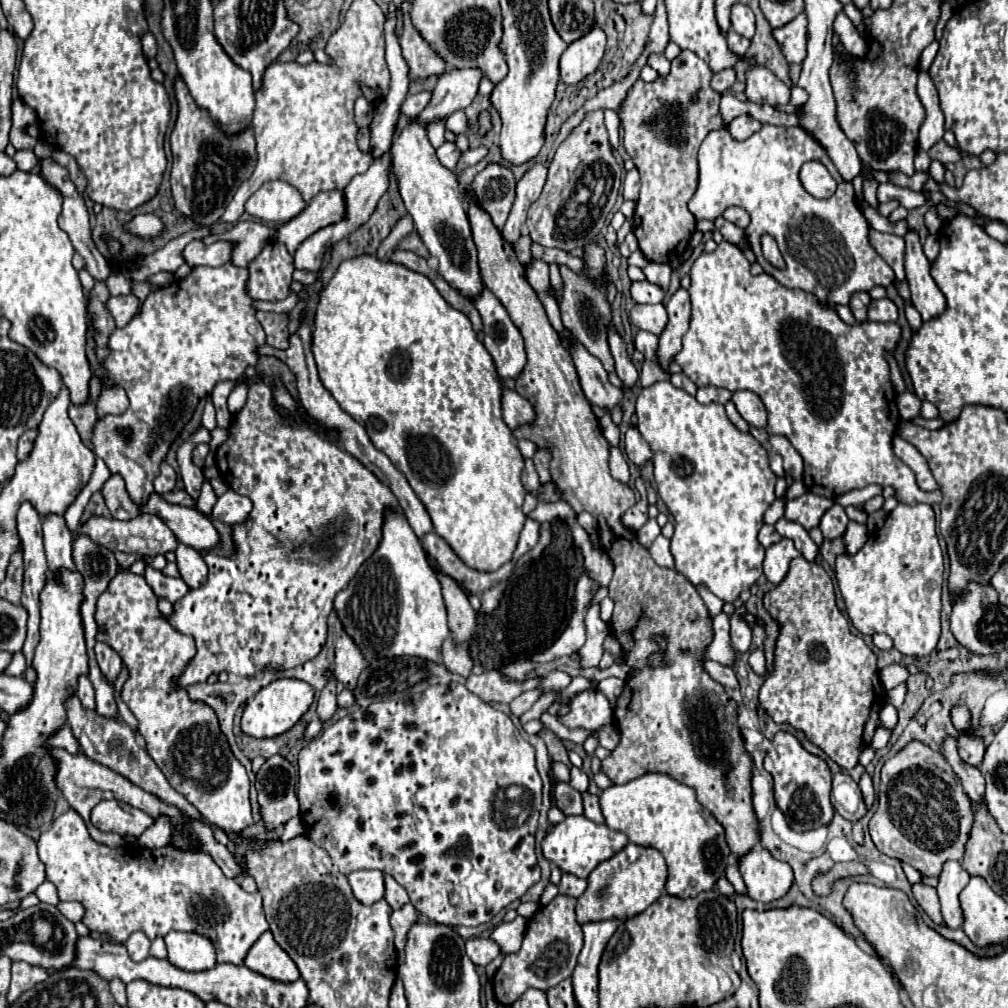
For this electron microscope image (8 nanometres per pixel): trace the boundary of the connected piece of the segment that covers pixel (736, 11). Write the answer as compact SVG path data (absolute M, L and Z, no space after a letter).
M734 4L732 6L732 30L748 40L752 40L754 30L756 30L756 22L754 22L754 12L746 6L746 4Z

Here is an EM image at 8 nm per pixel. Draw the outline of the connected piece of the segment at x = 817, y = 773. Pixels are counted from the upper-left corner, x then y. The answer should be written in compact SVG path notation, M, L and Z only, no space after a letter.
M778 732L772 740L772 748L764 758L766 772L772 774L776 806L790 818L790 826L796 830L812 830L824 826L834 816L834 806L830 804L830 782L832 774L828 764L804 750L802 742L790 732Z

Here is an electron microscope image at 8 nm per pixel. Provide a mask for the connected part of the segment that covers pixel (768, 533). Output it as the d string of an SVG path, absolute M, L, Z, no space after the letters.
M764 524L764 526L762 526L762 530L760 530L760 534L758 534L758 540L760 540L760 544L762 544L764 548L768 548L768 546L772 546L772 544L780 542L780 540L782 540L782 536L774 530L774 526Z

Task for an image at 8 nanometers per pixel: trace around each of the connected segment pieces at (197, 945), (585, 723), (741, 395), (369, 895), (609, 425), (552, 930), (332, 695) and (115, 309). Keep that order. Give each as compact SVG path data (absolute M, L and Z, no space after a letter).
M170 932L166 938L168 960L188 972L200 972L216 966L216 952L210 938L196 932Z
M580 692L568 706L570 712L560 716L560 722L568 728L598 730L612 722L612 708L602 692Z
M740 390L740 392L734 392L732 402L736 404L740 416L750 426L766 428L766 408L764 408L764 404L762 404L762 400L760 400L758 394L754 394L750 390Z
M358 870L348 874L348 882L352 886L354 896L370 906L384 896L384 876L380 870Z
M606 410L606 414L600 418L600 428L602 428L602 434L604 434L604 438L608 440L608 444L610 444L610 446L618 446L620 430L618 430L618 426L612 422L608 410Z
M558 894L528 920L528 930L520 952L508 954L494 976L494 994L500 1004L512 1006L512 1002L516 1002L516 998L520 998L528 988L540 988L546 992L564 978L572 976L578 952L582 948L582 930L576 922L574 906L576 898Z
M326 672L324 676L328 678L328 682L318 698L318 716L320 716L320 720L326 722L336 712L336 680L334 680L332 672Z
M128 294L128 296L112 296L106 302L106 308L110 310L110 314L114 314L116 326L118 328L124 328L132 320L132 316L138 312L140 300L134 294Z

